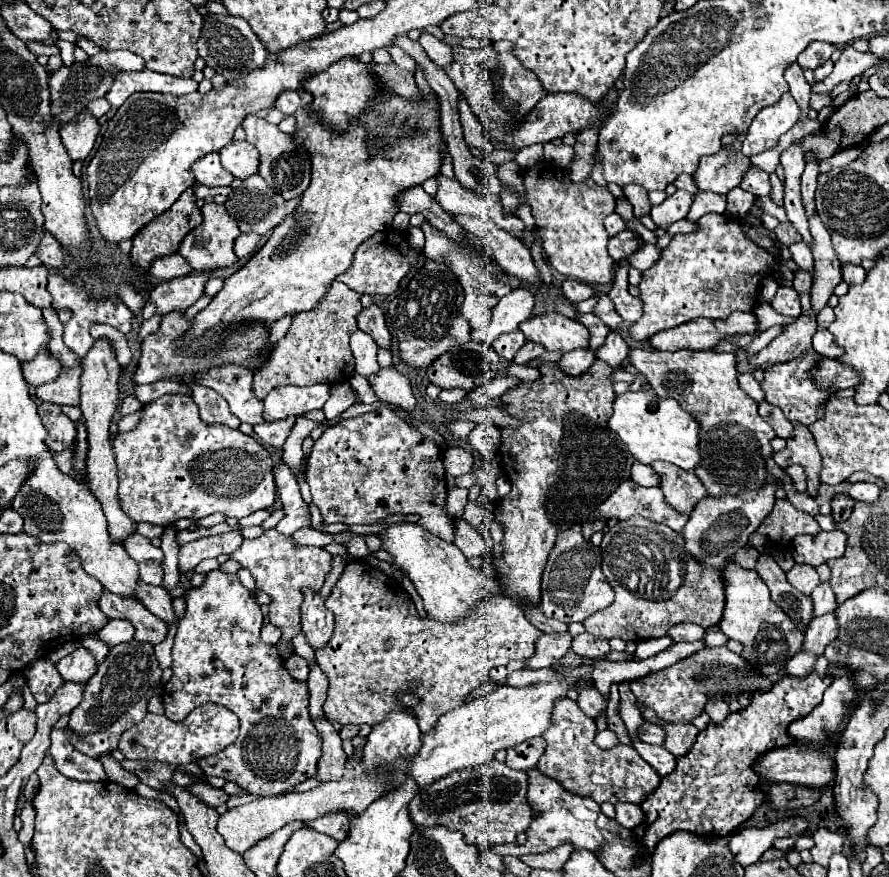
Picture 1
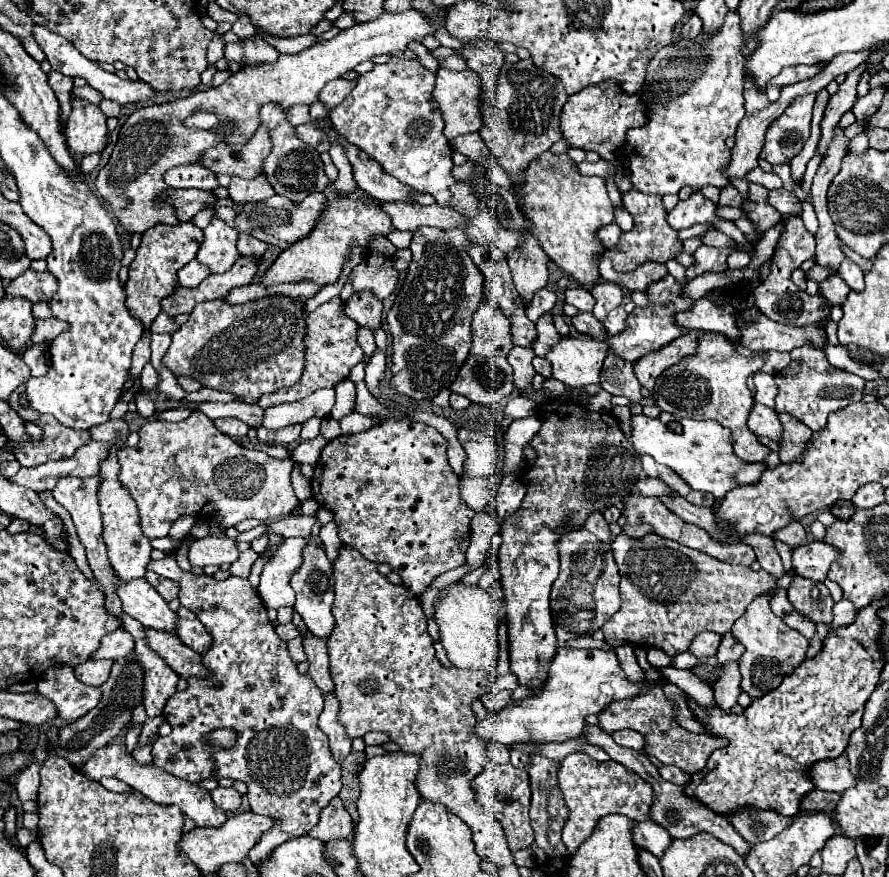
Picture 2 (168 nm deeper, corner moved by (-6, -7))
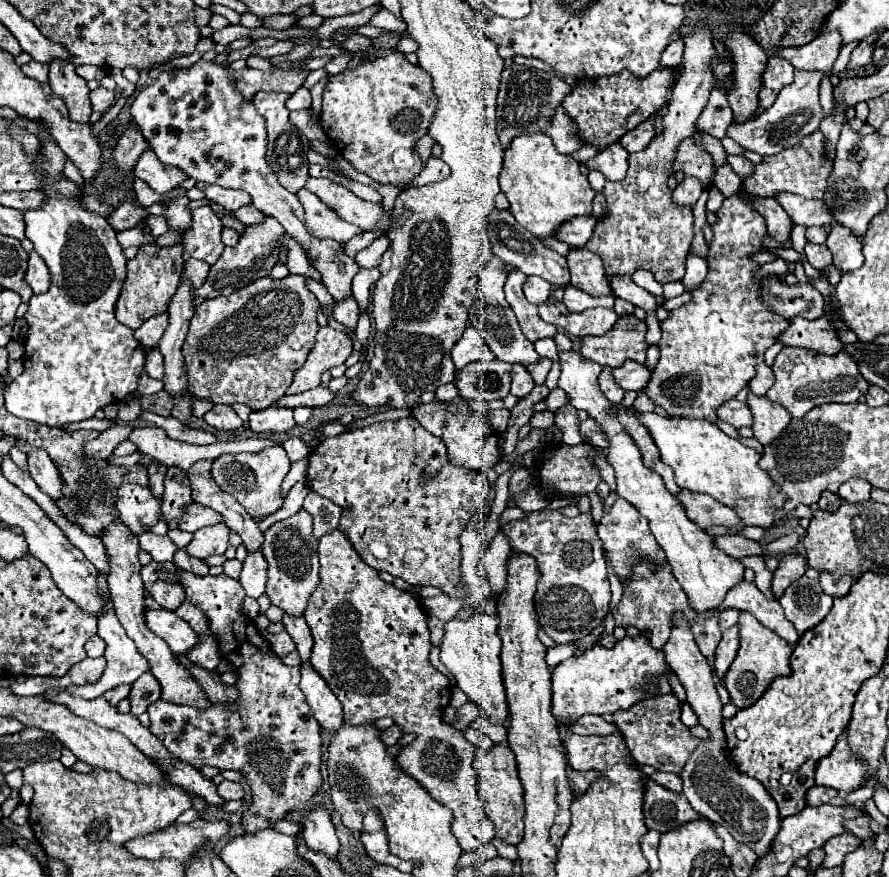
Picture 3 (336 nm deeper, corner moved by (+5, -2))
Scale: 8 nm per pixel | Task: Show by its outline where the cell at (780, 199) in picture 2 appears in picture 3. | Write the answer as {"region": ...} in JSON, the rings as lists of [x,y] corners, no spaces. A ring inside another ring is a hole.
{"region":[[[778,194],[776,196],[782,208],[788,212],[788,216],[794,220],[794,224],[804,224],[804,226],[824,226],[824,224],[834,224],[834,216],[830,214],[830,208],[822,200],[806,200],[802,196],[794,194]]]}

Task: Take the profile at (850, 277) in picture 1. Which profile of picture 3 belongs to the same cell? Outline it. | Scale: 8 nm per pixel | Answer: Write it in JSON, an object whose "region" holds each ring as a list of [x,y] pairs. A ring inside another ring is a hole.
{"region":[[[840,224],[832,226],[832,232],[826,240],[828,250],[834,254],[834,264],[842,268],[842,272],[856,270],[862,266],[862,238],[852,236],[850,228],[840,228]]]}

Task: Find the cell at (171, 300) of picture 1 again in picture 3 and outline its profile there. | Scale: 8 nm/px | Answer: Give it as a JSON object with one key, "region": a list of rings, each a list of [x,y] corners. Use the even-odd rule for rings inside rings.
{"region":[[[266,216],[266,220],[262,220],[262,224],[250,224],[244,228],[244,232],[240,234],[240,242],[234,248],[224,248],[222,256],[218,258],[218,262],[214,266],[210,266],[210,274],[204,282],[202,288],[194,290],[194,296],[200,298],[216,298],[216,296],[228,296],[230,292],[240,290],[242,286],[264,278],[270,274],[270,270],[276,266],[280,250],[282,250],[282,238],[286,236],[284,228],[270,216]]]}

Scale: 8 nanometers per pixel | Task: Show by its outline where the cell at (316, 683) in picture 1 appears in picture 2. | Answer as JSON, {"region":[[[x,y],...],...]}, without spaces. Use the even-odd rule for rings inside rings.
{"region":[[[309,633],[303,639],[303,647],[305,647],[305,653],[307,653],[311,679],[323,691],[323,695],[333,693],[333,681],[331,681],[331,675],[329,675],[329,657],[327,657],[325,641],[323,639],[317,639],[317,637],[313,637]]]}

